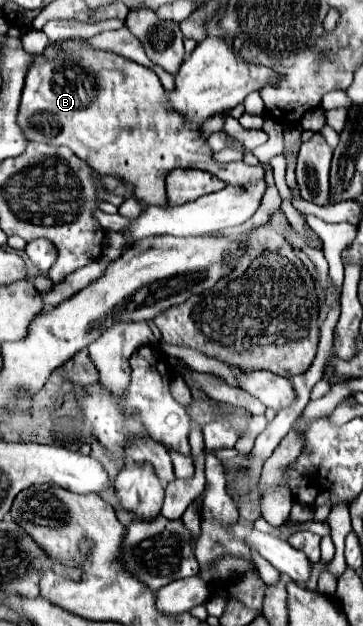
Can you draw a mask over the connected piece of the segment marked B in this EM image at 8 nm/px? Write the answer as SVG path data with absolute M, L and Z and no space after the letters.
M78 39L52 41L42 53L32 55L18 121L22 127L26 127L26 135L30 141L64 145L76 157L86 161L96 173L104 177L118 177L118 181L122 179L132 185L132 197L136 197L142 207L168 205L164 181L166 175L176 167L204 169L228 185L236 187L247 187L249 183L264 177L262 165L250 166L242 160L226 165L216 163L212 159L214 151L210 149L208 139L202 135L200 125L194 125L194 121L186 121L182 113L170 109L168 95L152 69L138 65L126 57L106 53L102 49L90 49L90 45L78 45Z

